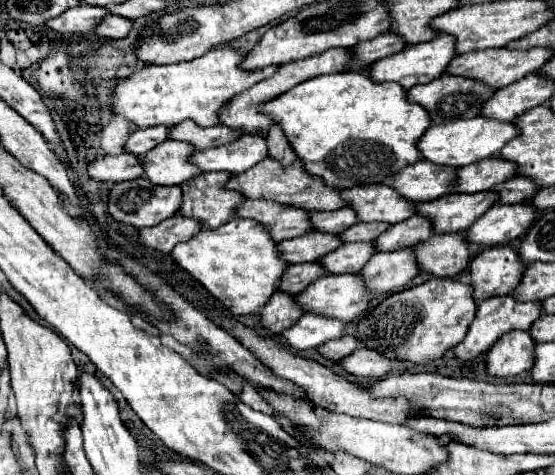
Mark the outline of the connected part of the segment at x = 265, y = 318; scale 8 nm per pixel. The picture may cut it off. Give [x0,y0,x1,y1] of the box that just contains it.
[261,292,303,334]

